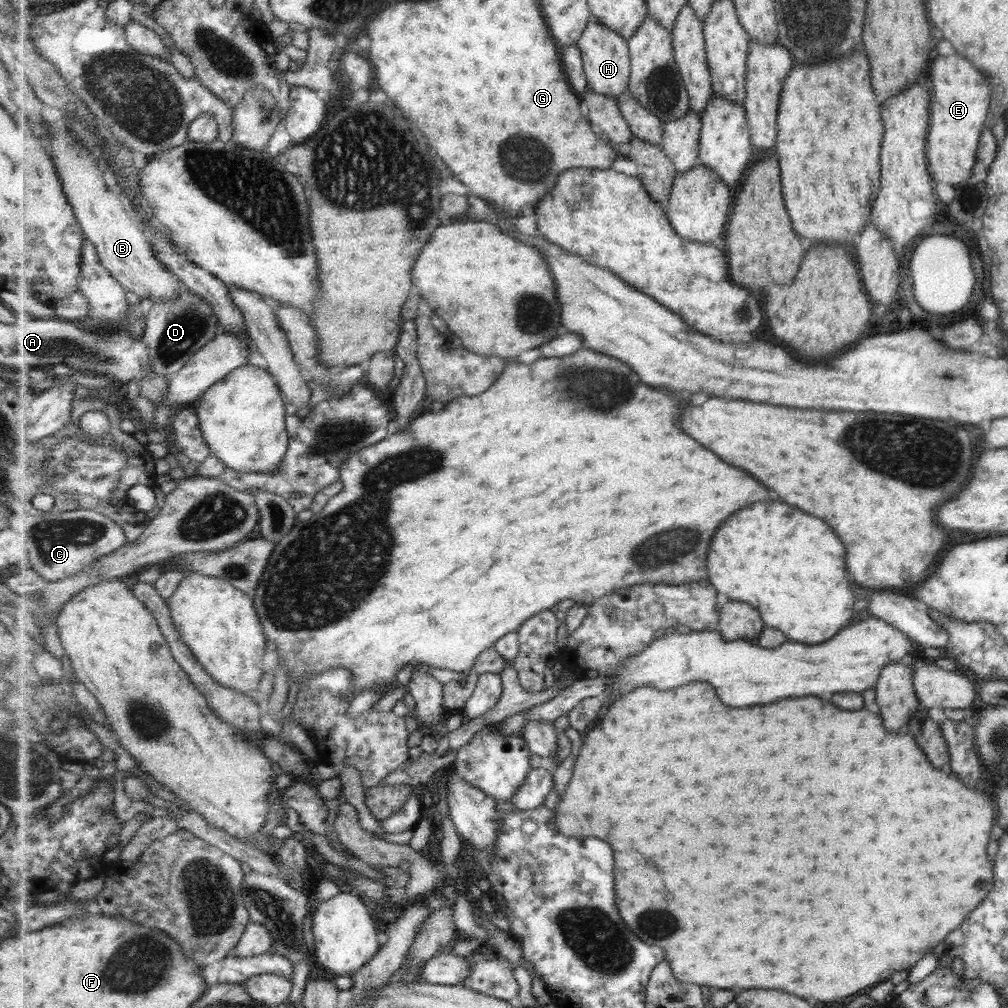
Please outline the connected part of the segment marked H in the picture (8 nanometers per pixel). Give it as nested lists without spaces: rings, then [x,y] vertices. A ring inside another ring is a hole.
[[[593,16],[577,45],[583,52],[584,71],[586,72],[588,86],[601,94],[615,98],[624,95],[629,90],[628,86],[632,75],[632,57],[630,56],[627,38],[621,36],[616,30],[605,26]]]

